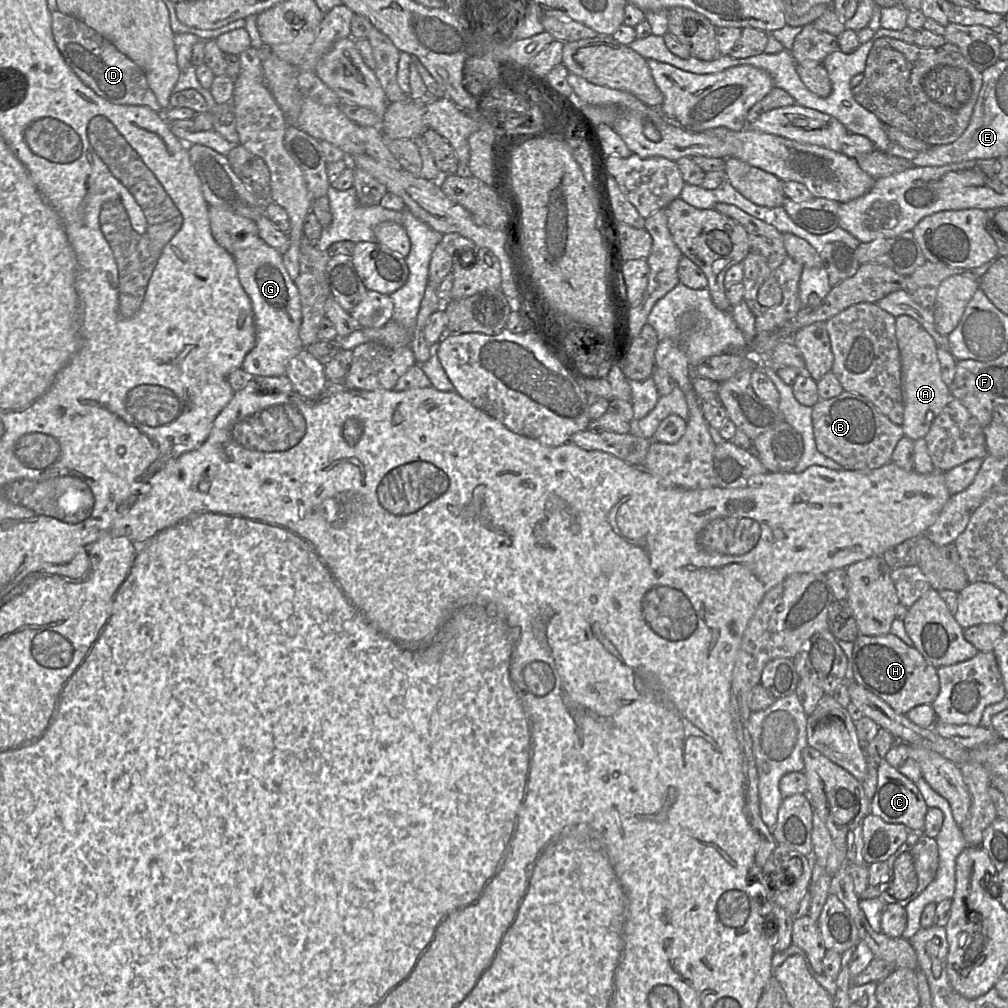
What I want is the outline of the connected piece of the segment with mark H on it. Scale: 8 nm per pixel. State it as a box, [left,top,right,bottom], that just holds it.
[848,634,940,714]

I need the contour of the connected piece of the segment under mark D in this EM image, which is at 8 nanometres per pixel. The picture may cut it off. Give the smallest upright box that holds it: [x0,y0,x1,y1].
[51,10,164,114]

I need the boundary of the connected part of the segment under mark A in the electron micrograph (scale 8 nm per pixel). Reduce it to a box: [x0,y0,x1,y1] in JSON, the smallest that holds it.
[896,317,952,441]

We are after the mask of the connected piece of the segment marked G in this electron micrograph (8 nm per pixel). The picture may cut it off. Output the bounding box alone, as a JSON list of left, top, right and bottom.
[232,237,304,376]

